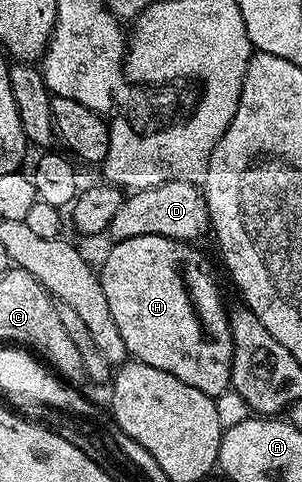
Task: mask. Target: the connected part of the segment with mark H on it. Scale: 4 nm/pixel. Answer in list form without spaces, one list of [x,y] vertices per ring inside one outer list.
[[[161,235],[130,237],[111,245],[104,264],[99,264],[98,274],[102,293],[106,293],[110,304],[110,317],[118,325],[118,333],[122,333],[125,352],[135,362],[162,369],[207,395],[215,397],[229,390],[232,381],[230,311],[224,308],[211,265],[195,251],[195,246]]]

